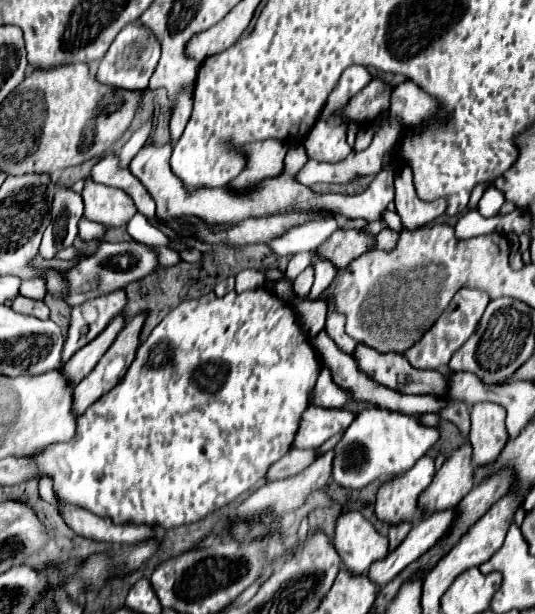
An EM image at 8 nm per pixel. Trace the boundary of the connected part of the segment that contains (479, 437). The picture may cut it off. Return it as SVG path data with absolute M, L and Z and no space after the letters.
M478 402L470 408L470 418L472 428L468 440L474 450L474 462L478 466L490 464L508 442L504 426L506 410L494 402Z

